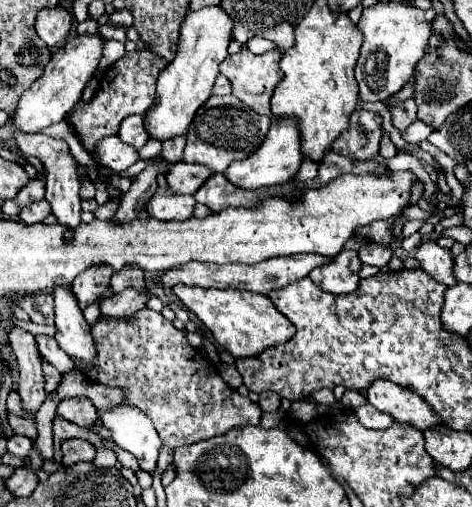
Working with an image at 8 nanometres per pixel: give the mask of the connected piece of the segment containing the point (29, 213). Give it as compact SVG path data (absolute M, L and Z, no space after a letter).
M40 200L40 202L34 202L34 204L26 206L18 214L18 222L22 222L22 224L40 224L48 214L50 214L48 202L46 200Z

